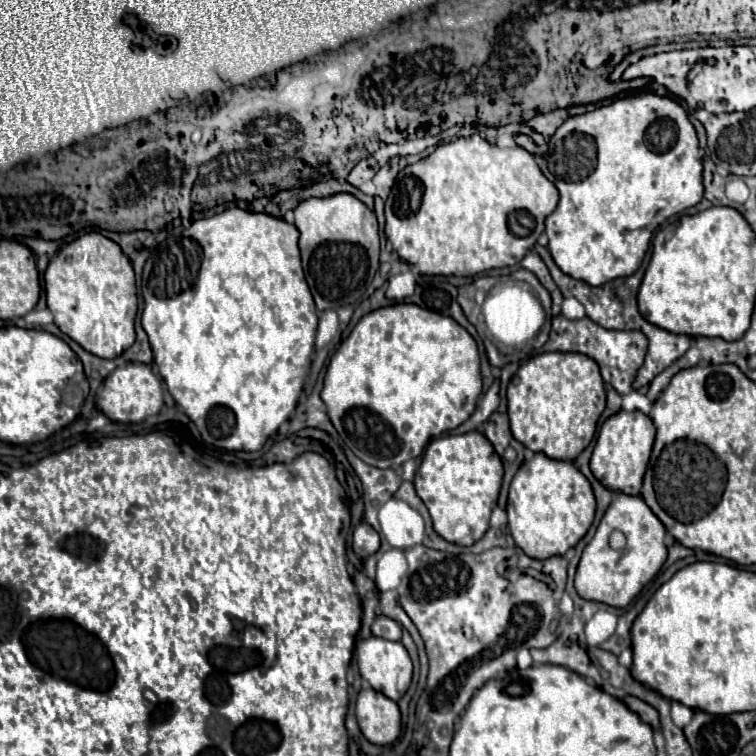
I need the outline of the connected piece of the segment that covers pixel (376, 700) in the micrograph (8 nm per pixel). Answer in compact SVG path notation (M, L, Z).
M364 687L356 701L356 717L362 735L372 745L390 745L400 737L400 711L398 705L374 691Z

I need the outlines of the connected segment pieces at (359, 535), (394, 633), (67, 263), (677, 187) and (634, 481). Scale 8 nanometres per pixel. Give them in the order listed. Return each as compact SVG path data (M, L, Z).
M360 523L354 529L352 549L354 549L354 553L360 559L368 559L370 555L378 553L378 549L380 549L380 537L378 537L378 533L368 523Z
M376 617L372 625L372 635L382 637L382 639L392 639L396 643L402 639L402 627L390 617Z
M96 231L72 241L48 263L44 287L56 327L88 353L116 359L134 343L134 319L138 311L134 271L114 241Z
M644 93L570 117L558 127L548 145L550 151L542 171L560 191L556 211L546 217L548 249L566 275L590 285L632 275L640 267L654 231L668 217L694 207L704 193L696 131L686 111L670 97Z
M618 411L606 423L602 425L596 447L590 459L590 469L594 477L612 493L624 493L624 495L640 495L642 482L650 460L650 451L654 443L656 429L652 425L652 419L640 411Z

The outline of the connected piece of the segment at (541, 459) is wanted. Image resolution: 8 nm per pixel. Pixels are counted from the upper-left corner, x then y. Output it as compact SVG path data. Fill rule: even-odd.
M536 453L534 459L522 463L518 473L514 475L510 483L506 511L508 511L508 529L510 529L510 535L514 537L514 543L526 555L532 555L532 559L550 559L552 555L564 555L586 535L588 527L594 521L596 499L588 479L576 469L574 463L554 461L554 459L548 459L544 453Z

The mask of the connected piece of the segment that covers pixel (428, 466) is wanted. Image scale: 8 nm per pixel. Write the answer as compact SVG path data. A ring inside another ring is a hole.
M478 433L442 435L428 443L422 463L414 475L416 495L428 507L434 531L448 543L470 547L488 531L492 507L498 501L502 485L502 461L488 439Z

